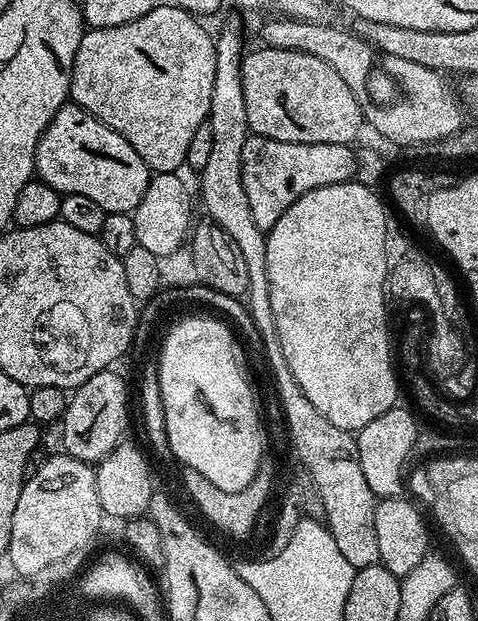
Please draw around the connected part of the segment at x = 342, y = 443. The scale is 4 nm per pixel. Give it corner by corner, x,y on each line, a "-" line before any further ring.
229,23
221,32
216,32
215,89
211,89
211,109
207,120
211,125
211,154
207,157
207,165
203,165
199,173
199,203
205,206
209,214
206,216
219,225
219,229
223,229
223,233
227,233
227,237
239,245
239,253
243,253
249,282
247,308
266,349
268,370
277,386
277,399
285,414
289,439
301,458
300,466
311,473
323,497
326,506
324,522
331,537
335,537
335,545
339,545
339,553
343,553
347,565
354,569
370,567
379,560
379,541
375,537
378,500
359,466
357,436
354,432
339,429
339,425
331,425
331,421
327,421
327,417
323,417
323,413
319,413
319,409
307,401
303,389
299,389
299,381
295,381
295,373
291,373
287,365
287,357
283,357
275,329
275,313
271,313
271,285
267,281
267,235
259,229
259,225
255,225
255,217
251,217
251,205
247,202
247,189
243,189
243,145
247,145
251,134
247,125
247,105
243,98
241,76
241,61
246,51
239,24

